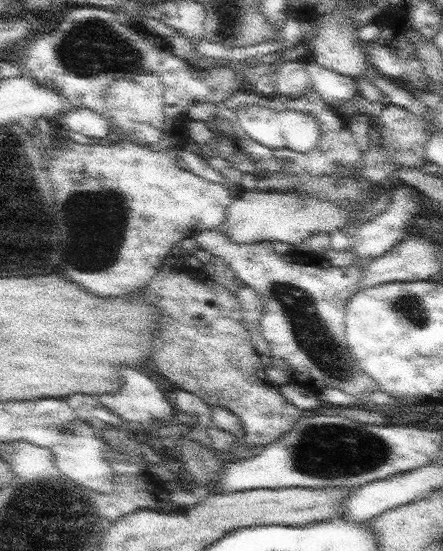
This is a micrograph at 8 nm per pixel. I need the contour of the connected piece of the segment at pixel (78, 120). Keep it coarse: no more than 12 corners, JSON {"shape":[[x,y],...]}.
{"shape":[[86,108],[61,117],[64,128],[86,137],[110,134],[109,118]]}

